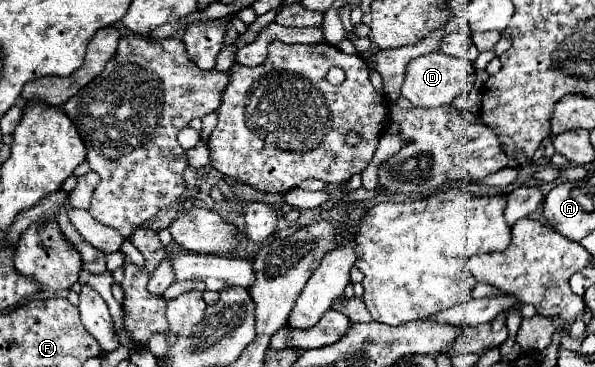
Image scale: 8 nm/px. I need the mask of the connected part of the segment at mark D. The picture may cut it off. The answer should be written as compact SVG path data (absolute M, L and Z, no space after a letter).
M433 52L421 58L415 58L407 64L407 76L401 86L401 94L419 108L437 108L443 104L451 104L459 94L465 94L473 89L475 68L465 58L447 56L441 52Z

